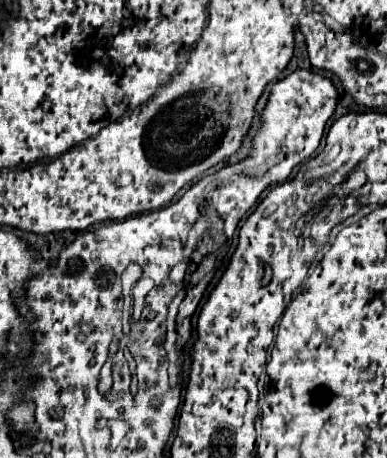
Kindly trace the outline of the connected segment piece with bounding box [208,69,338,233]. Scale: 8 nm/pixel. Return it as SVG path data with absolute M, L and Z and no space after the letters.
M294 71L272 87L272 95L262 113L260 131L254 137L252 155L234 167L224 167L216 173L218 179L226 181L210 193L208 207L224 217L224 233L226 229L238 227L238 221L258 201L264 189L284 183L290 177L292 169L318 149L324 127L336 111L336 101L338 89L334 83L314 71Z

